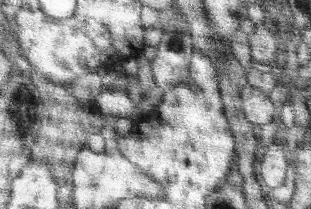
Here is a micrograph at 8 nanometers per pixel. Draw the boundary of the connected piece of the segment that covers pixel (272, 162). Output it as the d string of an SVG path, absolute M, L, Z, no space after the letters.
M284 142L266 148L260 172L264 182L272 189L286 184L286 178L289 175L288 168L290 168L287 151Z

